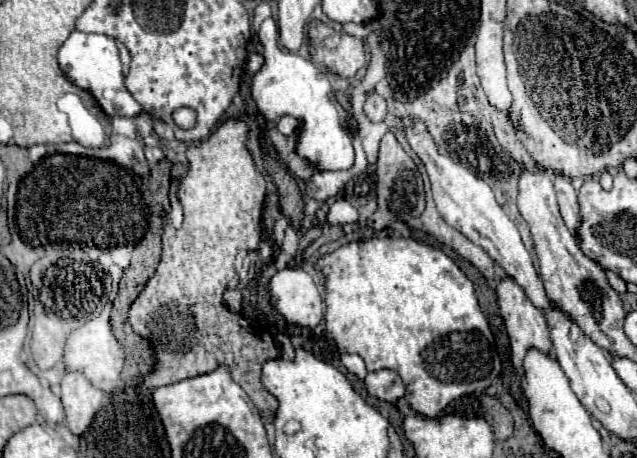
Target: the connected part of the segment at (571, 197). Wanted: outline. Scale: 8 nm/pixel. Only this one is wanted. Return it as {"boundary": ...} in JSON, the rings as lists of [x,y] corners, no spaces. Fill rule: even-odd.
{"boundary":[[[556,175],[554,177],[554,189],[556,189],[556,195],[558,195],[558,205],[560,205],[562,219],[564,219],[566,227],[570,229],[570,233],[576,237],[576,243],[578,243],[580,205],[578,205],[576,191],[574,191],[570,179],[568,177],[562,177],[562,175]]]}

